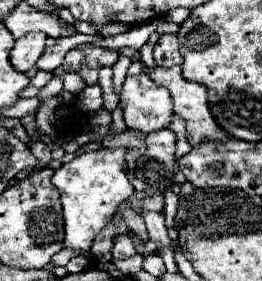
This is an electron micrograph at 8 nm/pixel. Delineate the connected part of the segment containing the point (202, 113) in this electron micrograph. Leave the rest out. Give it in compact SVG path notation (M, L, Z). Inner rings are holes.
M157 67L155 71L149 71L149 77L155 83L163 85L165 89L169 89L169 93L173 97L175 113L187 121L187 141L189 141L191 147L197 147L197 145L201 145L205 141L229 141L229 139L233 139L233 137L229 137L229 133L225 133L225 129L215 125L213 115L209 111L205 85L197 85L195 81L185 81L185 77L181 77L181 67L171 67L171 69Z

